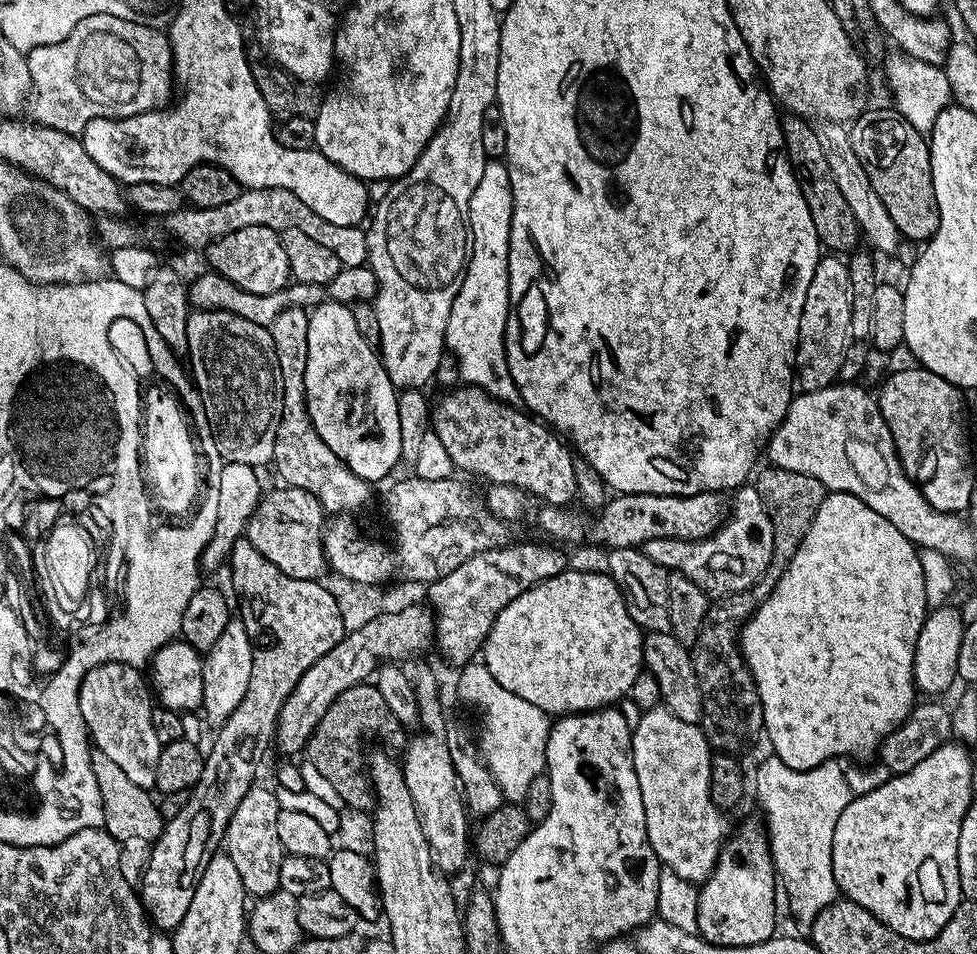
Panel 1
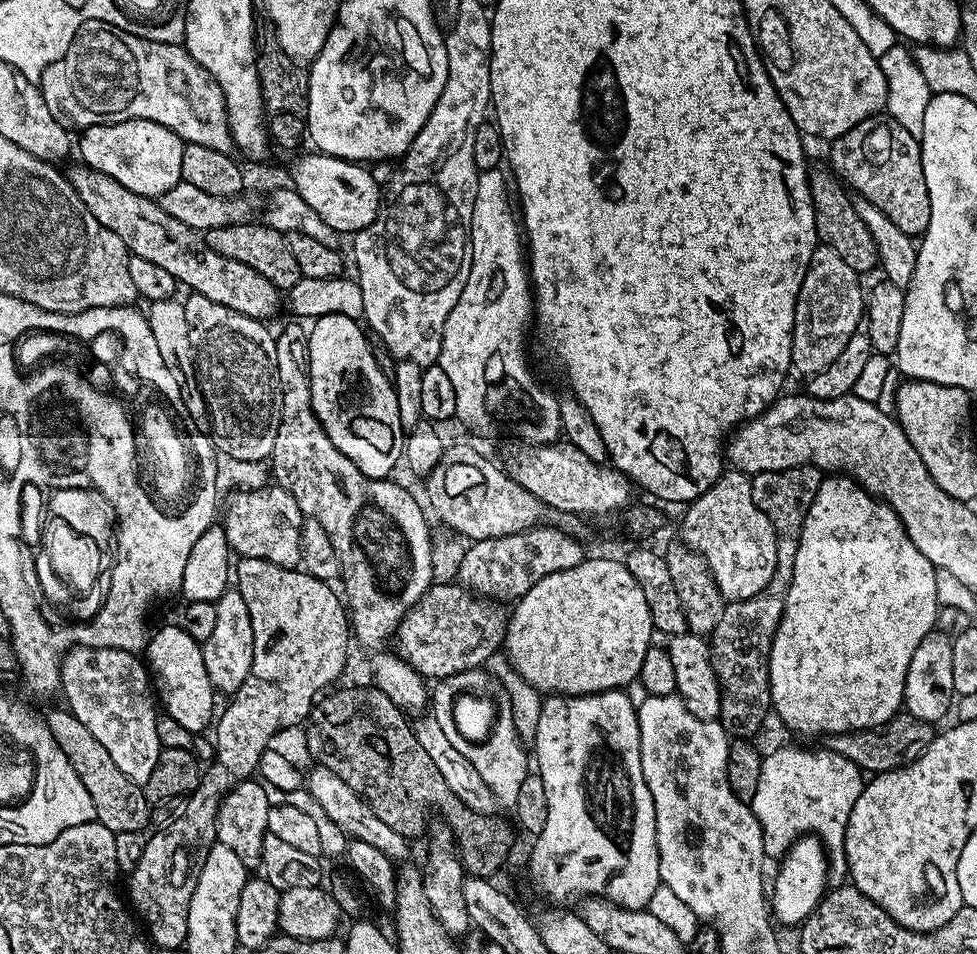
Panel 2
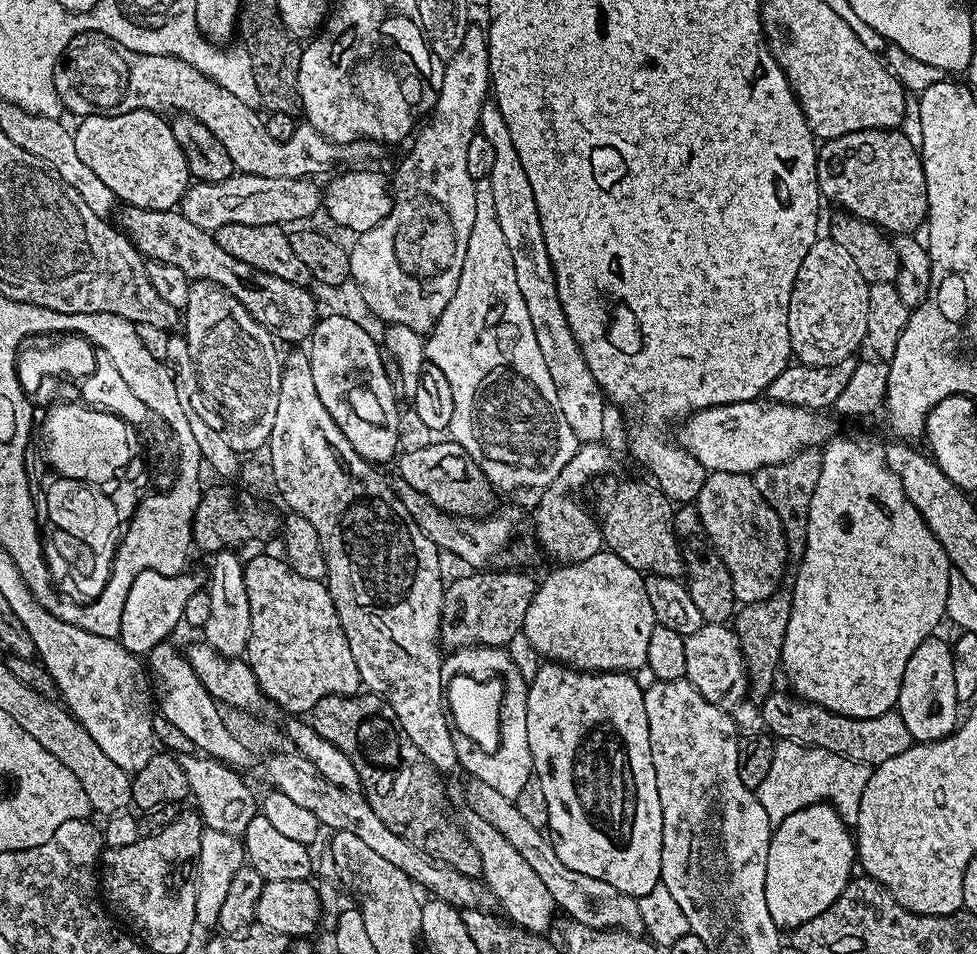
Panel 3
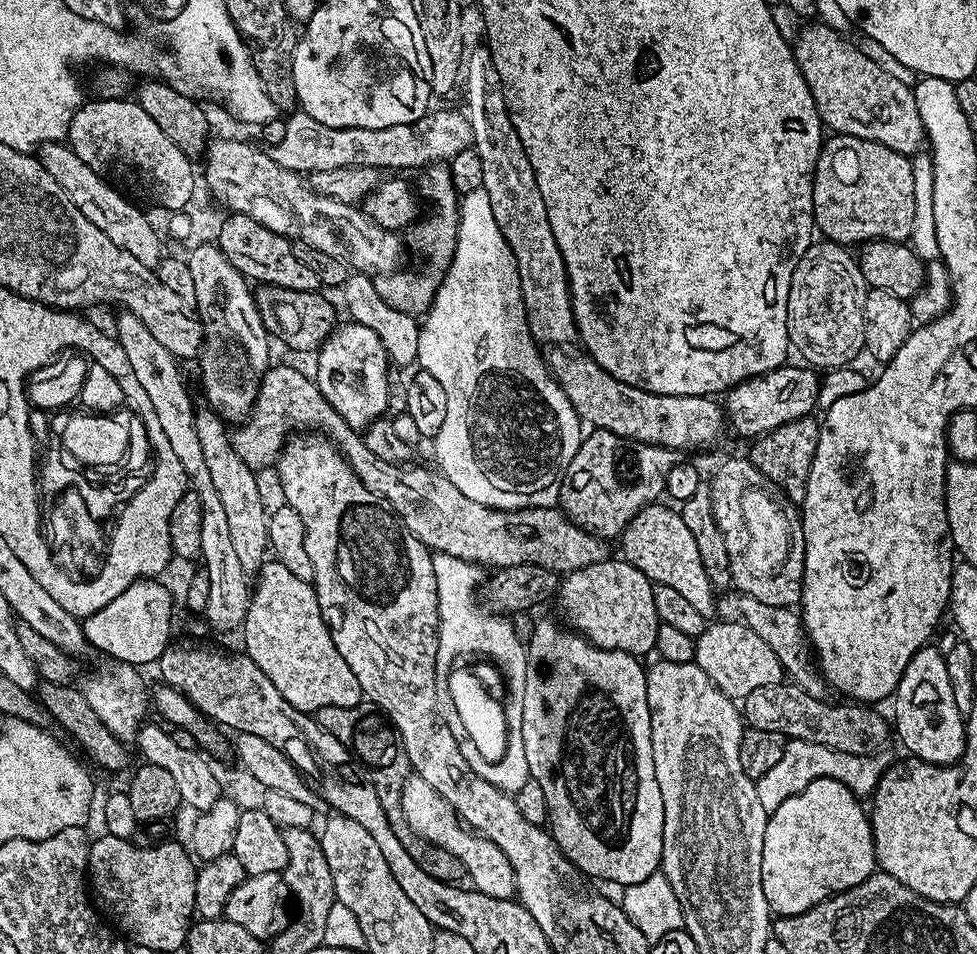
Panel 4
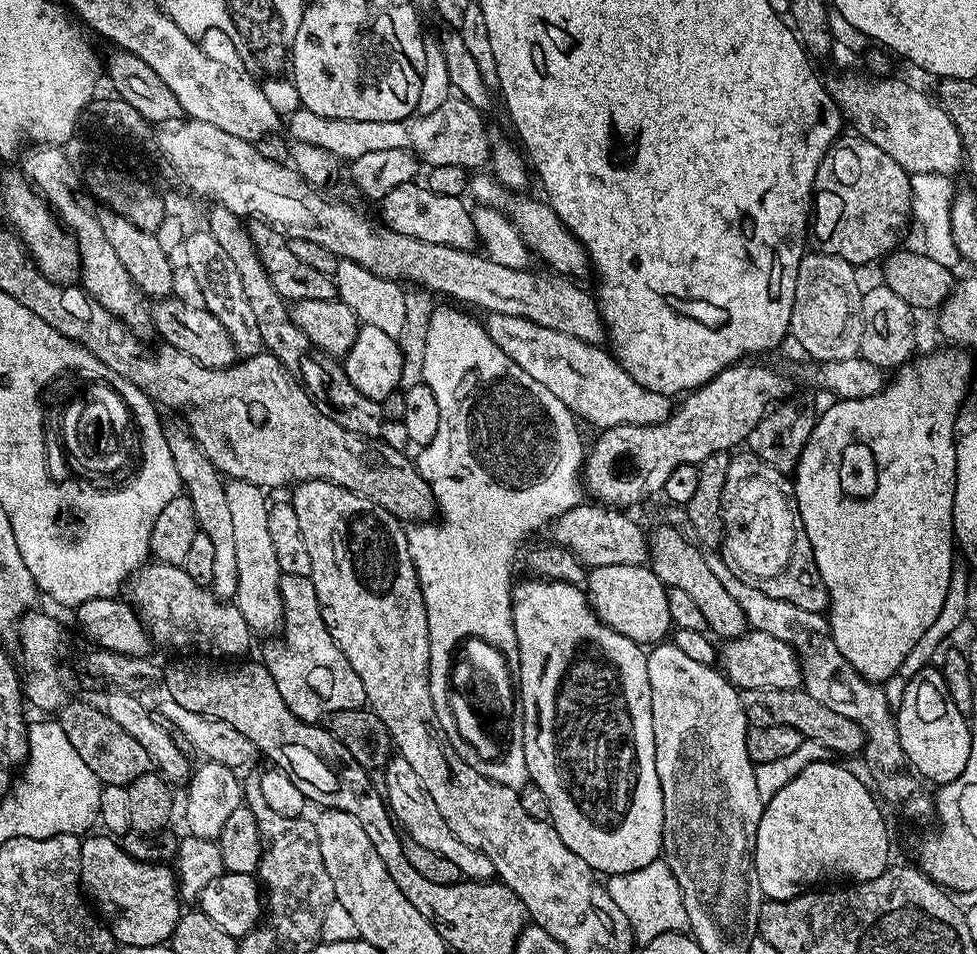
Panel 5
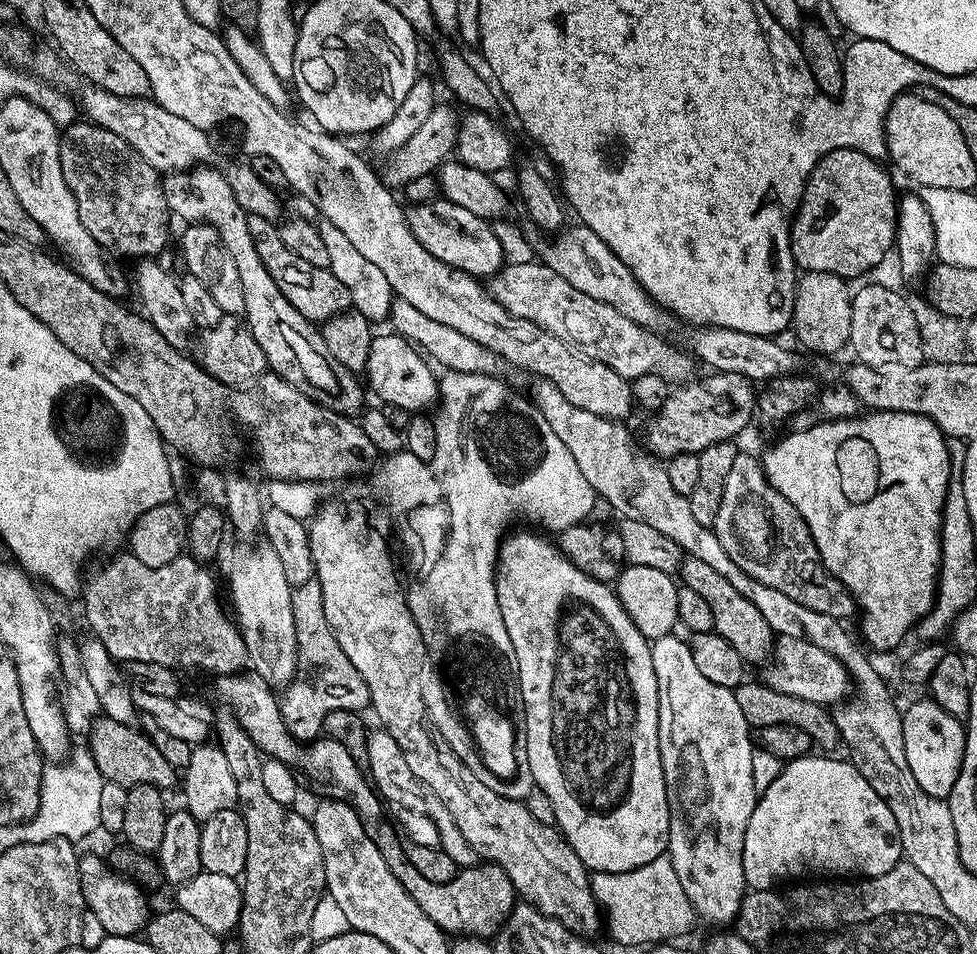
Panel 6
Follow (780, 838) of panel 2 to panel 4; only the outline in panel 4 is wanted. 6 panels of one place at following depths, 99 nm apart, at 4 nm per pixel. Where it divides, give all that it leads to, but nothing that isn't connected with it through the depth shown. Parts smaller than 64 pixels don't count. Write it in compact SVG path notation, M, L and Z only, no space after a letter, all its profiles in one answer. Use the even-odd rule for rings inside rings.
M789 740L786 754L782 754L779 762L756 781L758 802L762 802L762 810L766 810L770 814L774 810L778 810L778 806L782 806L782 802L786 802L786 798L794 798L794 794L806 790L806 786L810 786L810 782L814 782L818 778L834 778L838 782L842 782L857 798L871 797L886 771L885 765L880 765L880 759L879 755L842 754L814 742Z

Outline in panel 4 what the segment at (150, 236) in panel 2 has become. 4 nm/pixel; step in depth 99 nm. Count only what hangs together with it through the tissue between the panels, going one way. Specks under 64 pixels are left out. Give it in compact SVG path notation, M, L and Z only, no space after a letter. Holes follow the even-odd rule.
M261 284L255 289L256 309L264 323L264 329L273 337L276 336L288 348L293 348L296 352L315 353L323 344L328 341L332 334L333 328L337 327L336 308L323 296L323 291L307 292L306 290L286 290L282 286L274 286L273 284Z

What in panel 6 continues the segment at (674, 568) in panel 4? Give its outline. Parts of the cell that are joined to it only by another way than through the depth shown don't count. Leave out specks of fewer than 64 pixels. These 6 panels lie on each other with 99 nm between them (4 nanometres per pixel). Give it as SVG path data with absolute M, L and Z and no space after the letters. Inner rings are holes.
M688 556L680 565L678 571L679 579L683 587L695 590L698 595L714 610L714 631L722 638L728 639L730 645L738 650L738 654L744 660L745 665L752 666L759 660L767 661L774 652L774 633L772 627L762 618L762 613L750 602L750 598L742 598L718 570L713 570L707 562L702 562L698 558Z

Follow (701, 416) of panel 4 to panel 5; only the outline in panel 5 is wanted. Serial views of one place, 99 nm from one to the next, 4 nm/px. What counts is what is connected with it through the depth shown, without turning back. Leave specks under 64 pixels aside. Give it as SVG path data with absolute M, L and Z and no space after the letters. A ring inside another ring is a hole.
M491 313L486 327L490 338L530 378L542 382L562 406L572 411L573 416L593 424L596 430L614 426L650 426L660 424L674 411L674 404L665 393L646 390L617 362L611 351L595 344L564 334L558 330L535 324L525 317Z

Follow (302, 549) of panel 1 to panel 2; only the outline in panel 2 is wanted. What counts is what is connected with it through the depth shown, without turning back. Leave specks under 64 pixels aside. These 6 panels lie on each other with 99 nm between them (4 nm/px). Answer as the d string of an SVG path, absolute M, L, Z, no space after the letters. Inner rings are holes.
M264 484L252 490L231 493L222 508L221 525L231 551L239 557L262 558L283 568L297 569L301 565L301 528L305 515L294 496L277 484Z

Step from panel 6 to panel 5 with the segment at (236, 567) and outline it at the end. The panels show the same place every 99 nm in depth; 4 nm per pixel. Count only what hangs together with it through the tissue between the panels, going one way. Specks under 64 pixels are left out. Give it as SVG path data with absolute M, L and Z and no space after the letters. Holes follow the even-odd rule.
M229 479L224 489L234 525L234 562L238 562L238 590L234 603L253 633L279 633L284 623L284 607L280 598L282 573L269 535L267 512L270 500L264 497L267 496L265 489L250 482Z

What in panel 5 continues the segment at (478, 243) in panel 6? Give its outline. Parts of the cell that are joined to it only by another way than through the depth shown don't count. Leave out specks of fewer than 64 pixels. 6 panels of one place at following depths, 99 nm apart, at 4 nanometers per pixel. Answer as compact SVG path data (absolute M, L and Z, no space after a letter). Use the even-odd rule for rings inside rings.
M420 182L403 184L390 190L384 200L379 201L380 216L383 223L392 232L406 234L406 238L418 238L422 242L434 242L451 248L475 249L478 244L476 227L472 221L470 208L458 196L434 194Z

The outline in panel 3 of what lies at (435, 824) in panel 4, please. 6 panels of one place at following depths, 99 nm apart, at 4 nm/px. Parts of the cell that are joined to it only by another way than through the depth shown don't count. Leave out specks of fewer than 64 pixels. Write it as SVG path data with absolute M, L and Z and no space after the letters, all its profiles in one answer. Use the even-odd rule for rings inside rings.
M464 810L460 820L464 835L474 850L478 850L478 858L482 860L484 885L494 894L499 911L517 928L525 928L527 932L537 934L547 933L547 928L552 924L552 915L557 915L558 909L550 898L550 890L546 890L542 878L534 874L530 862L526 862L526 858L522 858L522 854L518 854L518 850L514 850L514 846L510 846L510 842L506 842L506 838L502 838L494 826L490 826L490 822L478 818L478 814Z

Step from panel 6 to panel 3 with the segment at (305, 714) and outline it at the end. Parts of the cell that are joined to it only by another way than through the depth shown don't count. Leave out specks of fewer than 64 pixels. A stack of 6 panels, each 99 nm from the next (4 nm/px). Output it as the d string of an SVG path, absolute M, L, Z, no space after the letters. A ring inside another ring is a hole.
M256 556L250 559L244 566L244 577L246 578L246 598L250 598L250 638L248 639L248 650L246 659L254 678L258 678L258 686L263 690L264 695L268 697L273 705L277 704L280 708L285 708L288 712L304 712L311 713L312 707L319 700L327 696L355 696L361 691L362 685L360 675L358 674L358 666L354 662L354 654L350 654L350 646L346 634L340 625L338 614L334 610L334 602L328 593L328 586L324 580L311 580L304 578L301 574L296 574L288 564L287 560L276 556Z

